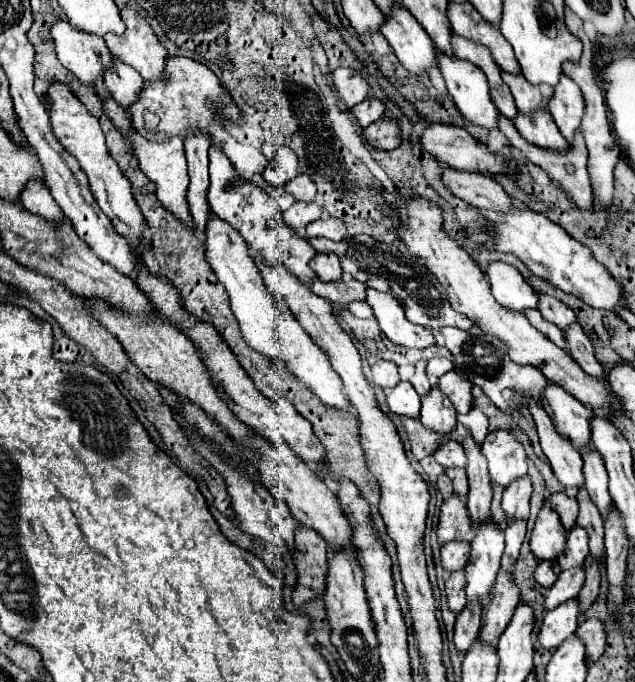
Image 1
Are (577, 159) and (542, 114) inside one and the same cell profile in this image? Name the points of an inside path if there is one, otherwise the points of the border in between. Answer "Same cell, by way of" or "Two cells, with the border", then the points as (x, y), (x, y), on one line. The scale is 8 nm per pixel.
Two cells, with the border (514, 122), (521, 137), (541, 149), (562, 153), (568, 152), (570, 146)

